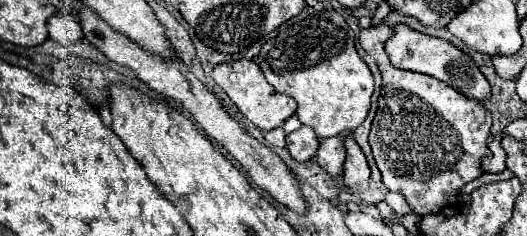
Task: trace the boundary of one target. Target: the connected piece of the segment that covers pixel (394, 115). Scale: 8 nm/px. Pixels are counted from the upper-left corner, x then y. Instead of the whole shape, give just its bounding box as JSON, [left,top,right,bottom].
[360,24,492,214]

